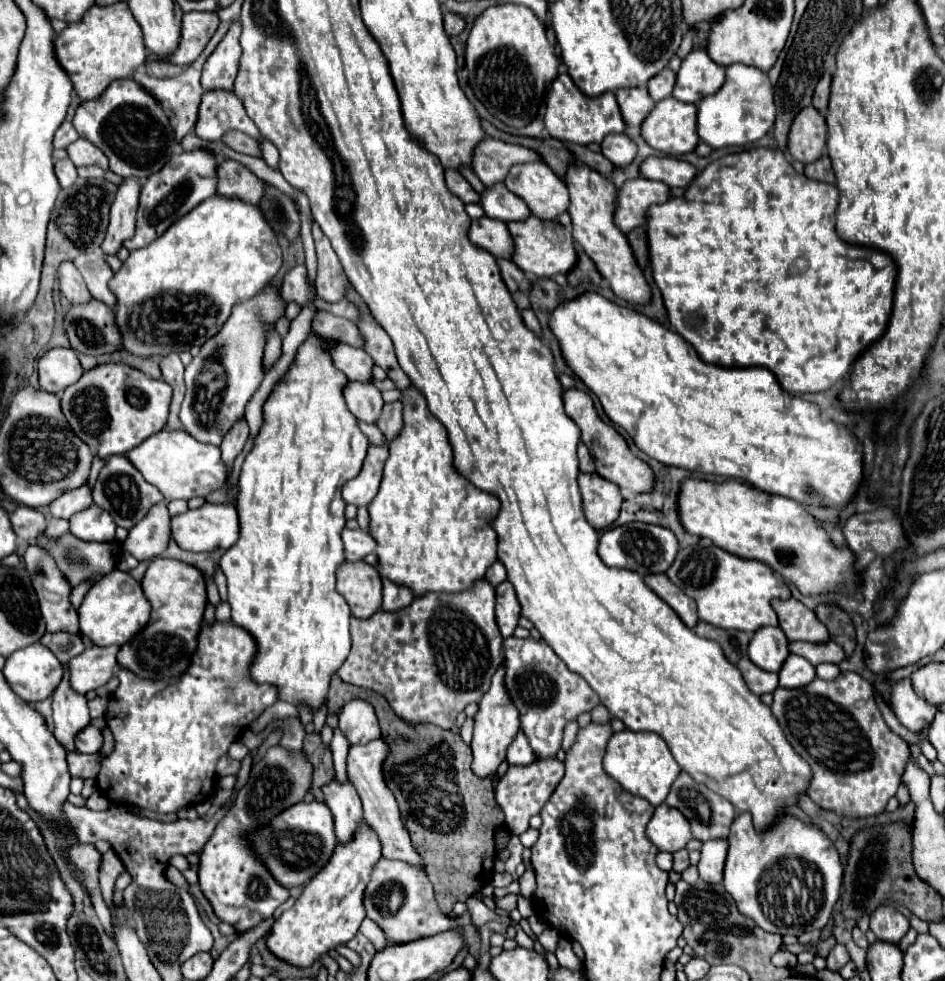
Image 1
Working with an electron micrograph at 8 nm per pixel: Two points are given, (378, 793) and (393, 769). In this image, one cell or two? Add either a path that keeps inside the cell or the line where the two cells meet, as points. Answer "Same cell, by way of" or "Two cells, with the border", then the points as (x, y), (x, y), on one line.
Two cells, with the border (381, 738), (389, 747), (388, 756), (382, 763), (385, 784), (397, 799), (402, 823), (410, 834), (414, 849), (423, 859)

